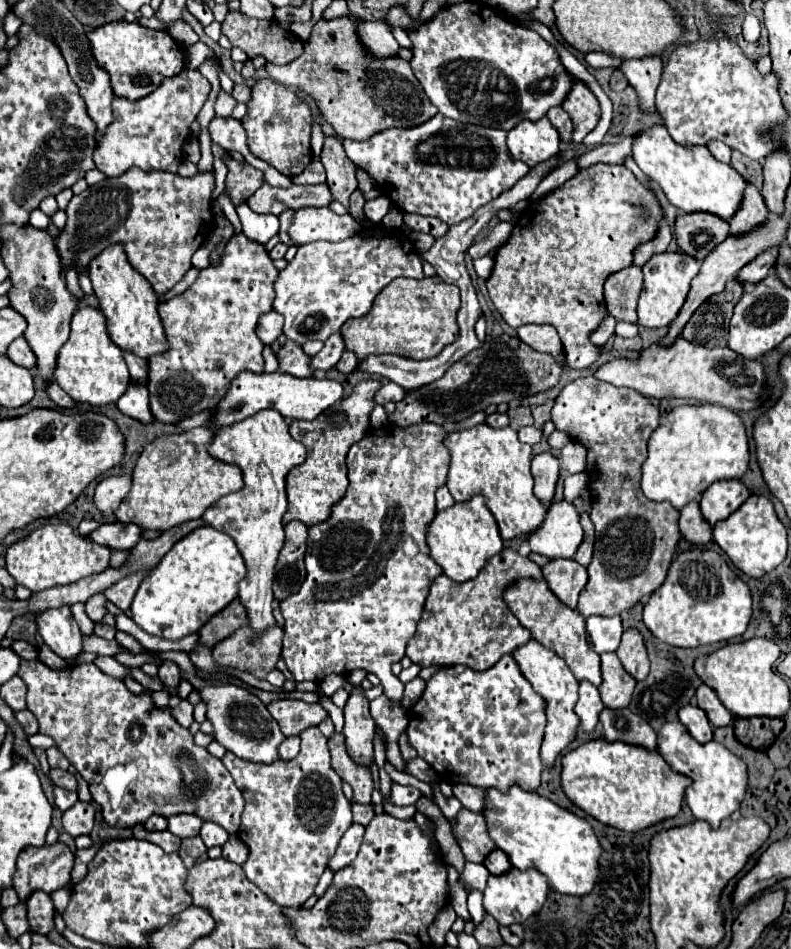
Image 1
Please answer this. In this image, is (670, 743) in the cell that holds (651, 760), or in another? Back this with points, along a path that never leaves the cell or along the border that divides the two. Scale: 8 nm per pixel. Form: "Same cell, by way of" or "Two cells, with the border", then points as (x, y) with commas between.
Two cells, with the border (657, 750), (676, 773), (691, 779), (690, 785), (685, 790), (684, 801)

